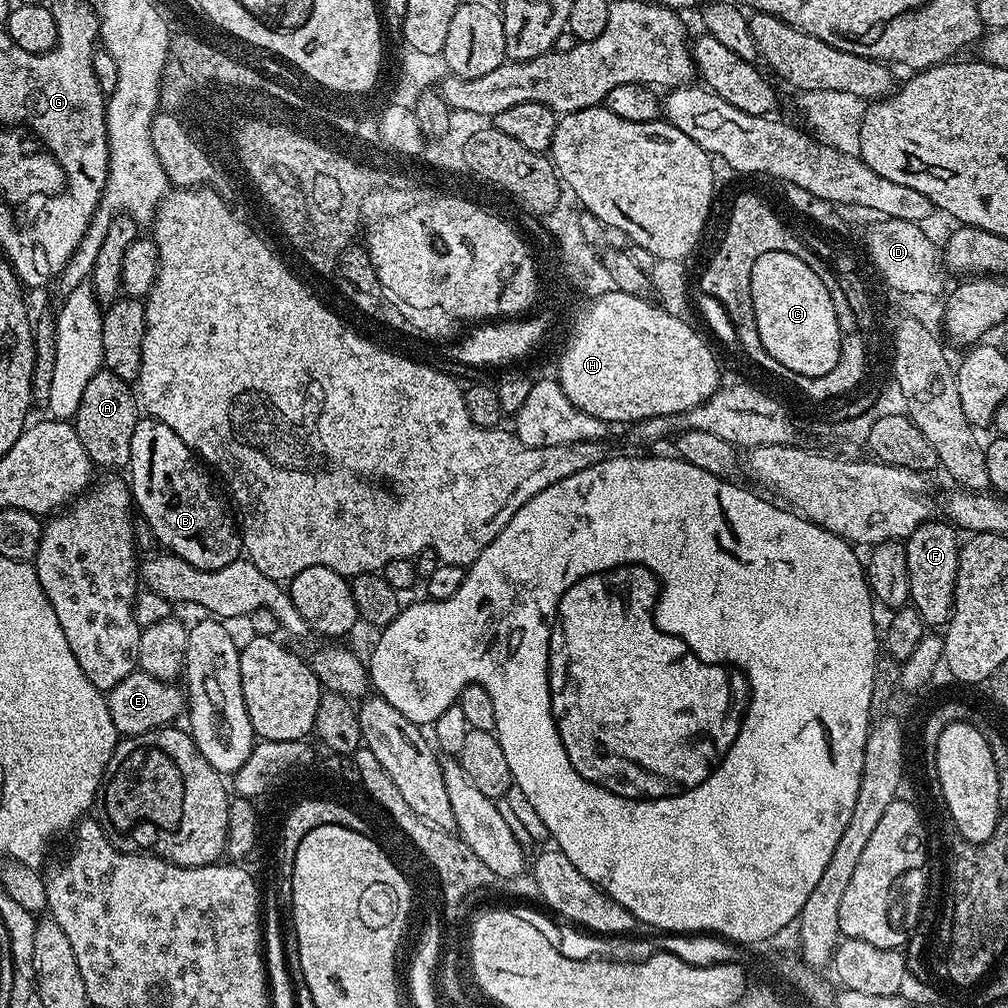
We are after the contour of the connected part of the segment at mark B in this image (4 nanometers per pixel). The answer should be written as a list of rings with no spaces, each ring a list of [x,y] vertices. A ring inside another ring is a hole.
[[[140,418],[136,421],[134,438],[130,442],[130,458],[128,459],[127,471],[132,472],[130,487],[135,507],[139,515],[153,528],[159,543],[169,553],[186,562],[190,566],[198,566],[202,570],[218,570],[222,566],[230,566],[230,562],[241,559],[242,536],[238,531],[238,524],[232,521],[230,513],[224,509],[222,501],[216,497],[210,481],[204,477],[205,469],[198,463],[192,449],[170,430],[162,422],[151,418]]]

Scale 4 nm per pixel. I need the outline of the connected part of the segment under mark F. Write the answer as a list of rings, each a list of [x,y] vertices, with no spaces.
[[[933,518],[926,524],[920,524],[918,530],[914,530],[914,534],[910,534],[904,544],[906,566],[910,574],[910,604],[918,610],[918,614],[922,614],[924,623],[928,626],[947,625],[952,616],[962,547],[961,537],[956,537],[957,529],[951,523],[939,519]]]

